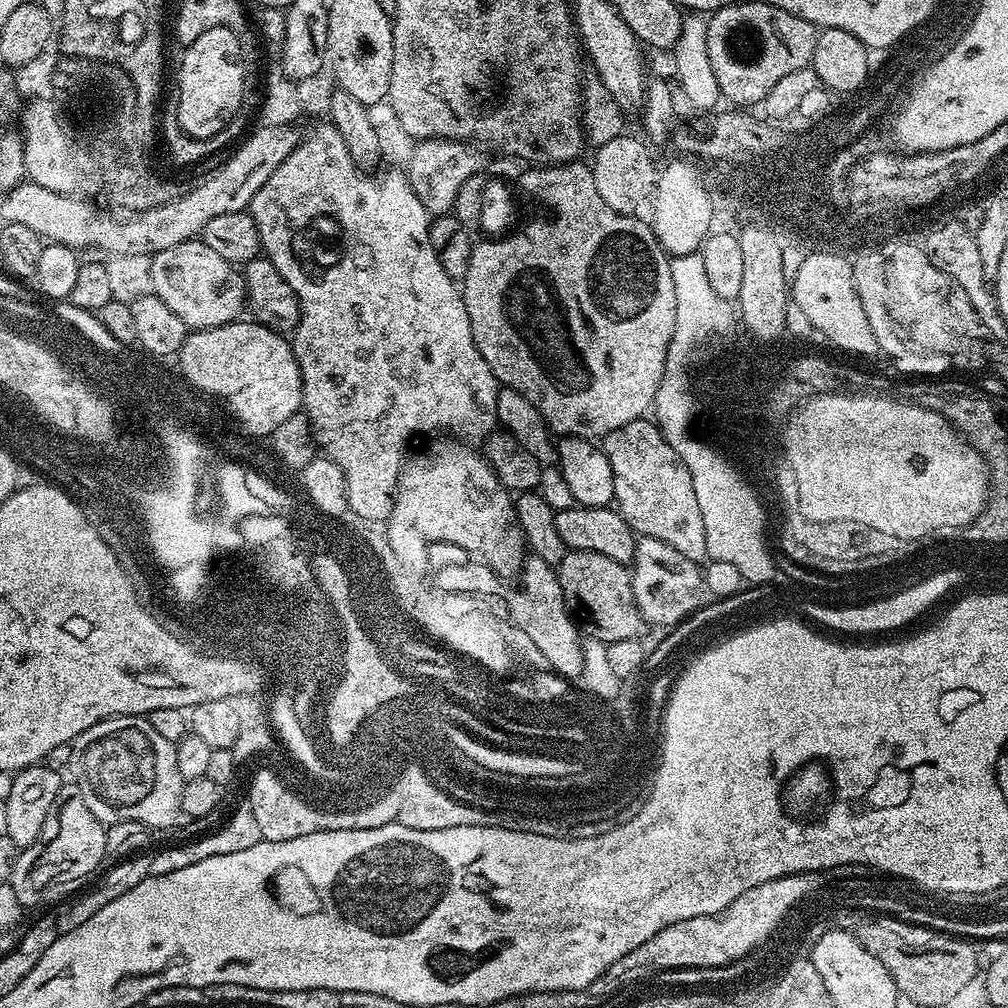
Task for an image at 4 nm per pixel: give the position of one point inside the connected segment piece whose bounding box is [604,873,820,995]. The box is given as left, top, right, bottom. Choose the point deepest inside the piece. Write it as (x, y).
(699, 943)

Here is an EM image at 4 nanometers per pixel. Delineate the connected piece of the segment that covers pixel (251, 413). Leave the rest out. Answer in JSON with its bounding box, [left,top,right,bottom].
[178,322,302,438]

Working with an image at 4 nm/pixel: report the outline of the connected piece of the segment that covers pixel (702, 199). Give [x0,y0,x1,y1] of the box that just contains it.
[651,164,715,257]

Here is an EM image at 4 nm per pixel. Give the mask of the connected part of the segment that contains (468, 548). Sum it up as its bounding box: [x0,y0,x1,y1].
[387,438,526,577]

